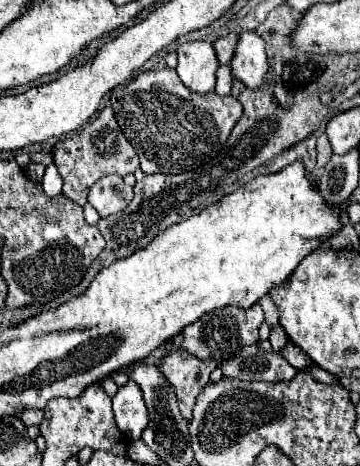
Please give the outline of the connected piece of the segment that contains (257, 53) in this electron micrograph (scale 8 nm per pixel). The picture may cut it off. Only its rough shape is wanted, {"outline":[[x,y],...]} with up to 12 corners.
{"outline":[[241,31],[231,67],[249,89],[269,71],[265,41]]}

